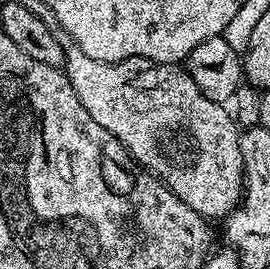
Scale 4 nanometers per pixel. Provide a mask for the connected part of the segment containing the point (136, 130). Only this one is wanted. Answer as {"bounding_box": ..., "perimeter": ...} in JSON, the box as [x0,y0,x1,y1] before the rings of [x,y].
{"bounding_box":[63,43,245,218],"perimeter":[[[68,43],[63,50],[65,71],[81,106],[93,114],[93,122],[105,126],[113,138],[125,146],[125,150],[148,172],[167,185],[185,206],[193,206],[197,214],[208,218],[226,218],[240,207],[245,195],[243,159],[239,146],[241,128],[227,113],[226,107],[211,101],[198,88],[186,67],[159,64],[134,56],[116,64],[89,58],[77,45]]]}

